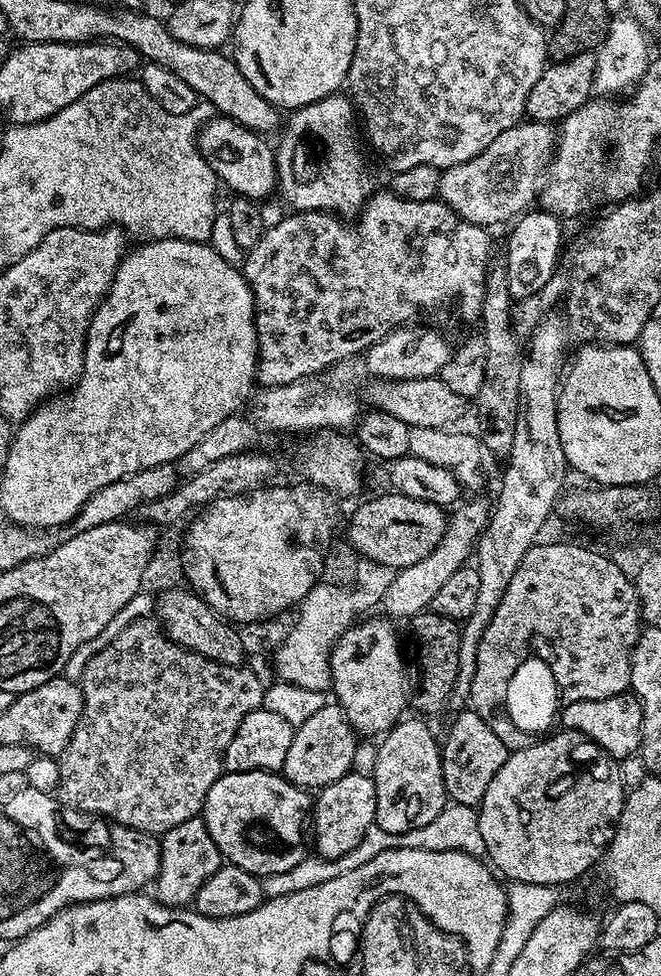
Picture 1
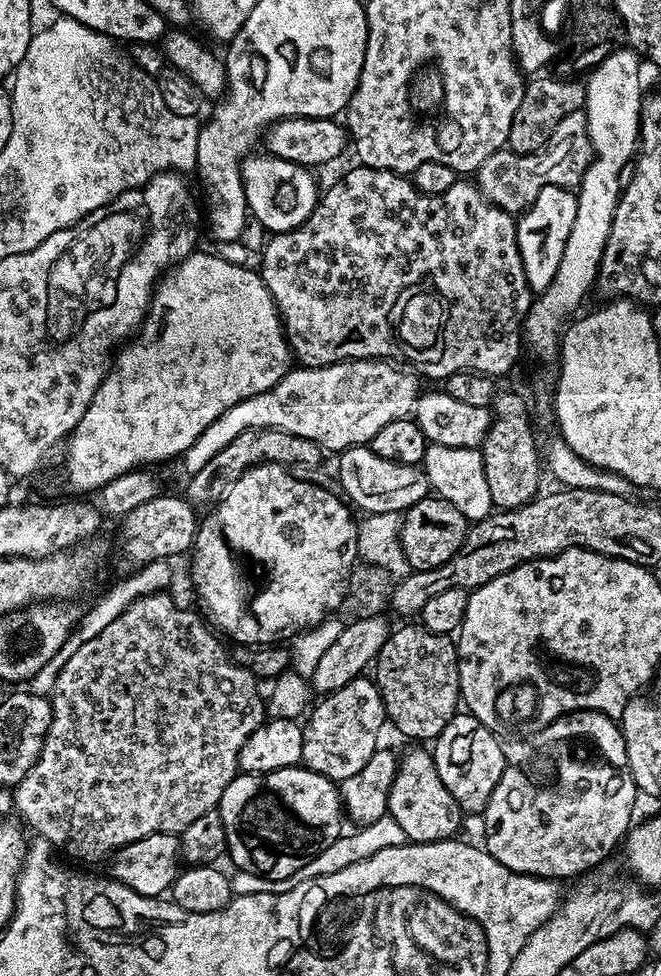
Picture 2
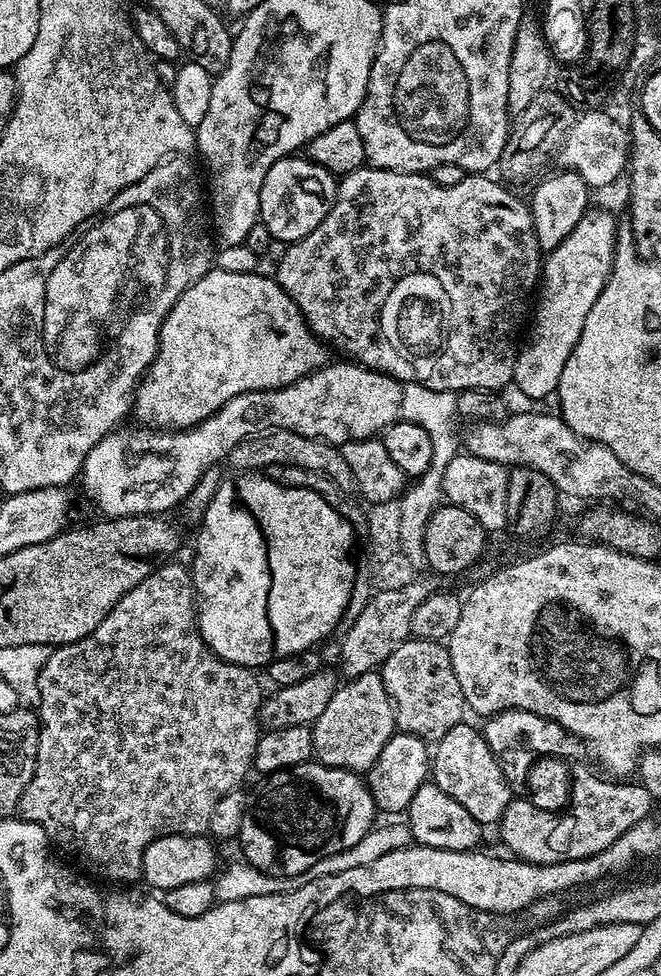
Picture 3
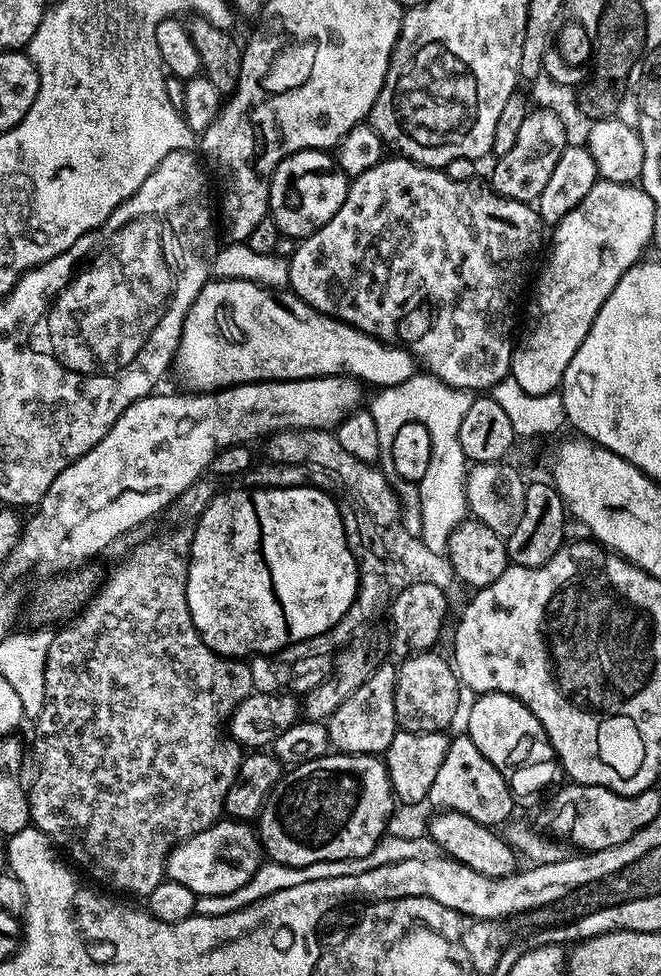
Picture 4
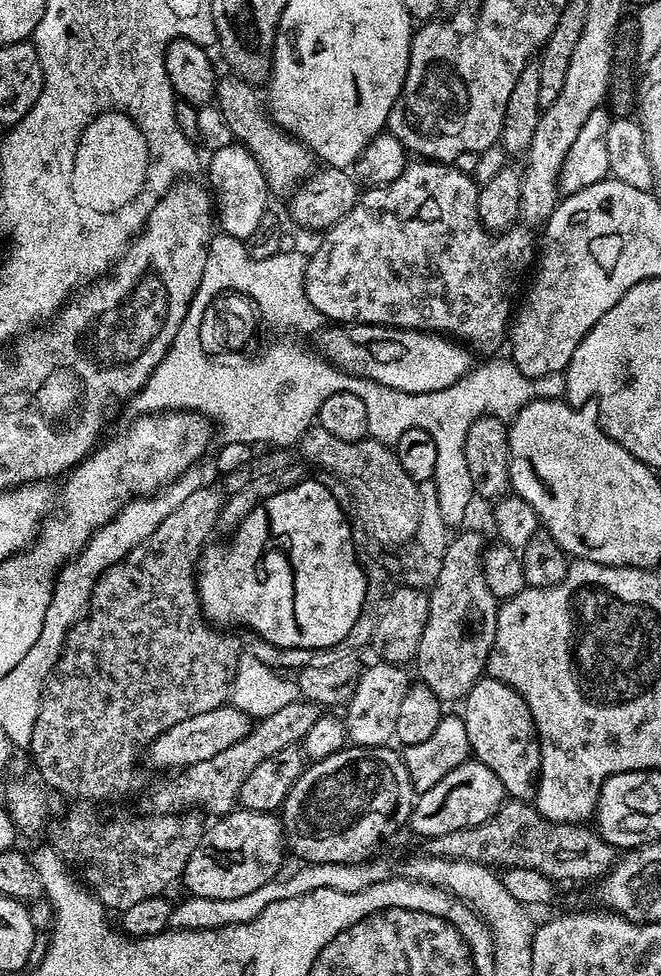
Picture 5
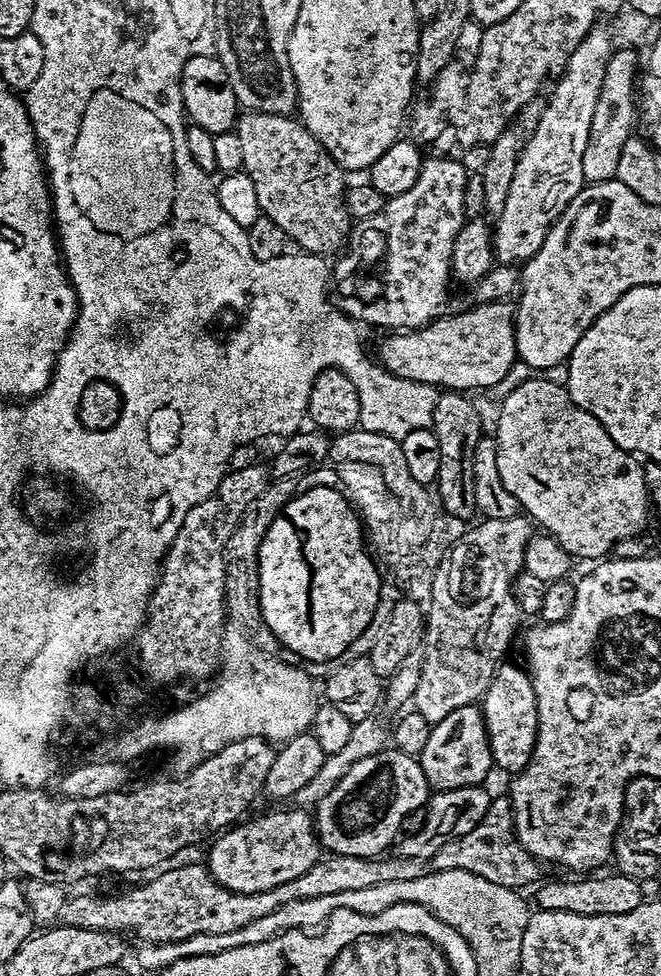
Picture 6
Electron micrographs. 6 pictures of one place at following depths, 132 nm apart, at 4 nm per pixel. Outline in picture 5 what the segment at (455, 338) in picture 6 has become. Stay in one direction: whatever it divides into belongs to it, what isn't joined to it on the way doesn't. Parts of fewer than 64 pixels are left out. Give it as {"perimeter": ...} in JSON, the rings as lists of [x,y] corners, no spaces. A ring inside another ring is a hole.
{"perimeter":[[[345,324],[325,327],[318,339],[319,355],[328,363],[399,392],[446,390],[474,368],[473,353],[463,343],[434,332],[387,328],[384,324]]]}

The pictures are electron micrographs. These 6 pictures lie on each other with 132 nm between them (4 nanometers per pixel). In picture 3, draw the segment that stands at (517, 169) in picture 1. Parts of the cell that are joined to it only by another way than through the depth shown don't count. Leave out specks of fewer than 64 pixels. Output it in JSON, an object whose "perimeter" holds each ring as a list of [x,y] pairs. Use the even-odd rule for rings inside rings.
{"perimeter":[[[588,110],[577,115],[572,121],[572,128],[566,134],[563,144],[560,145],[558,153],[559,167],[564,170],[577,172],[578,175],[587,182],[589,189],[604,188],[607,184],[612,184],[620,175],[625,175],[630,164],[630,136],[624,128],[612,116],[607,116],[604,110]]]}

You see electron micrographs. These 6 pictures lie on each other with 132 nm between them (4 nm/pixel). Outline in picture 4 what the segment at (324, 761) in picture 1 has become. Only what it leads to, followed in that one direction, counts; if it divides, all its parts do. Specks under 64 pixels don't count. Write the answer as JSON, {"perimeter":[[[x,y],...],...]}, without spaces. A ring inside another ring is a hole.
{"perimeter":[[[391,662],[378,665],[374,670],[374,674],[370,674],[370,678],[366,678],[366,682],[362,682],[362,686],[358,686],[358,690],[354,690],[350,694],[350,698],[346,698],[346,702],[342,702],[342,706],[338,706],[334,710],[334,714],[328,717],[326,721],[328,725],[328,742],[336,752],[357,752],[367,756],[387,752],[390,742],[395,738],[398,731],[396,711],[394,710],[396,669],[397,665],[395,663],[391,664]]]}

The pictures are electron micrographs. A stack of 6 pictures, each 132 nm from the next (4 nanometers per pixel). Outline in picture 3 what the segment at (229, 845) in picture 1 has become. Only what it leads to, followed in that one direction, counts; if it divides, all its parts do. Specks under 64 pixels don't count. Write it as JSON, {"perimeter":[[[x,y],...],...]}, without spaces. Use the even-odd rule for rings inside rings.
{"perimeter":[[[309,762],[283,768],[281,772],[265,775],[264,780],[246,796],[238,844],[244,847],[243,859],[266,875],[300,875],[330,854],[338,854],[358,842],[374,826],[378,816],[376,803],[367,783],[355,771],[331,768],[328,764]]]}

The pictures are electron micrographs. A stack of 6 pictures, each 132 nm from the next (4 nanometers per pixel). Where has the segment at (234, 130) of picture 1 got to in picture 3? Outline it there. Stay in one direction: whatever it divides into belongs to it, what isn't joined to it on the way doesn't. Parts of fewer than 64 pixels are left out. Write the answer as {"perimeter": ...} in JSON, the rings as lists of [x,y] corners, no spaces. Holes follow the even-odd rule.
{"perimeter":[[[289,154],[283,160],[274,162],[274,166],[270,166],[262,182],[259,223],[264,224],[266,230],[270,230],[273,241],[280,243],[281,240],[281,245],[284,246],[306,238],[306,234],[310,234],[310,230],[314,230],[314,226],[318,226],[332,209],[337,187],[337,177],[322,166],[303,155]]]}

